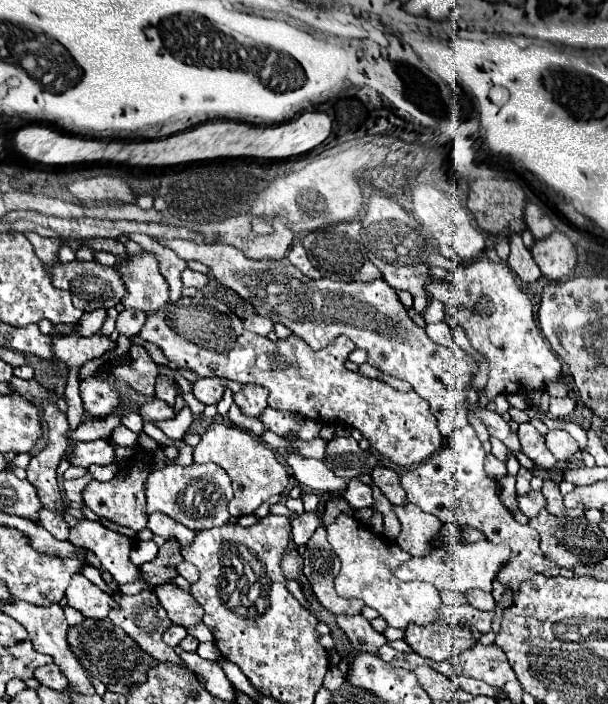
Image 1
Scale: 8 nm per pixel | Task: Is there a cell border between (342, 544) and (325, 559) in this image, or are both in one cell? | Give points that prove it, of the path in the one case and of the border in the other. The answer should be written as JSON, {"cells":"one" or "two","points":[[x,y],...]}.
{"cells":"two","points":[[326,528],[328,541],[334,553],[338,555],[340,562],[339,573],[334,579],[334,589],[342,597],[361,599],[365,606]]}

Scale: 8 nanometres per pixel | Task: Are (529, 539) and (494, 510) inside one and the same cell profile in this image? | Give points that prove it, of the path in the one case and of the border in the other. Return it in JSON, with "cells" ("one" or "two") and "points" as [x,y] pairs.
{"cells":"one","points":[[512,525]]}

